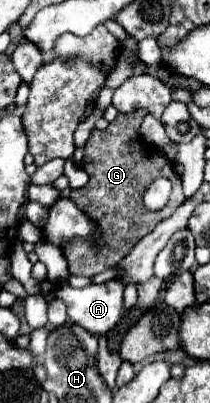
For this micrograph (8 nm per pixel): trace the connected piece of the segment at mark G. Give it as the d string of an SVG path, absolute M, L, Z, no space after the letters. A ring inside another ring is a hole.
M134 110L130 114L118 114L116 120L110 122L104 132L94 130L84 148L86 150L84 170L88 172L90 180L84 188L72 190L70 200L88 218L92 218L96 222L98 232L94 234L94 238L72 238L70 242L64 242L62 252L68 260L70 274L74 274L74 276L92 278L94 274L116 266L134 248L134 244L140 238L150 234L158 222L170 218L172 212L184 202L182 184L174 172L172 162L168 158L162 158L162 152L156 146L140 142L140 124L146 114L148 114L148 110ZM164 174L170 174L170 180L174 182L172 198L166 208L162 208L158 212L150 212L142 204L142 194L154 178L164 176Z

